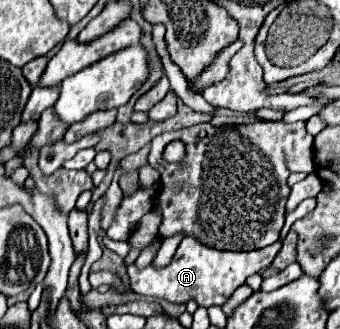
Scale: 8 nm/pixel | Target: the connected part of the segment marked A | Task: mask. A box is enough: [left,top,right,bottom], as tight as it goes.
[128,236,282,308]

